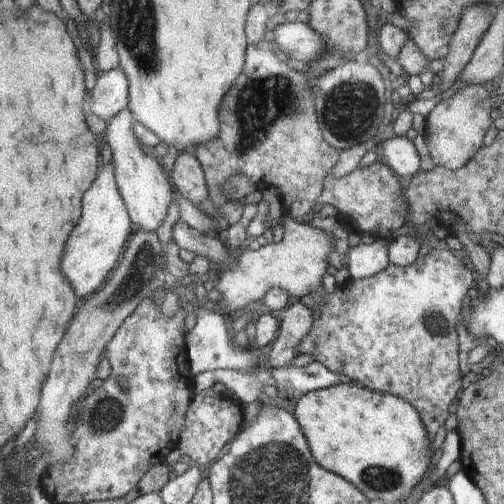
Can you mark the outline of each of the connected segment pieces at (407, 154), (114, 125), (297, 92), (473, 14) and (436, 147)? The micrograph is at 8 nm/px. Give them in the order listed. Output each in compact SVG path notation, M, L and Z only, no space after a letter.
M394 136L382 144L383 154L386 155L389 168L398 178L410 179L420 170L421 157L413 142L406 136Z
M128 108L123 109L107 123L104 141L112 147L116 184L124 198L125 206L129 208L130 219L138 229L156 233L167 215L171 201L174 200L174 188L165 178L158 157L148 154L147 150L138 146L139 141L132 132L133 122L136 123Z
M263 39L259 44L248 46L245 66L232 90L222 100L218 112L220 133L210 143L194 147L194 156L200 164L207 194L216 208L221 208L229 200L225 187L235 175L243 175L250 183L264 184L266 176L276 174L276 190L284 192L281 202L287 209L283 214L294 221L304 221L314 215L322 195L323 183L336 165L339 152L331 148L323 139L317 124L315 92L306 73L290 68L287 62L280 62L273 51L273 44Z
M473 5L463 13L447 50L444 68L438 73L434 84L428 90L429 94L442 95L455 84L470 62L478 44L486 35L495 10L496 7Z
M468 85L454 96L440 100L428 116L425 130L429 158L438 167L457 170L467 164L483 146L486 131L491 127L500 104L492 100L482 85Z

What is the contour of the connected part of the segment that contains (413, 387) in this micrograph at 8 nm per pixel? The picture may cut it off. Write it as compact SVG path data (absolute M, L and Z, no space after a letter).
M434 247L433 250L422 260L416 260L413 264L406 267L395 266L394 264L389 264L384 270L370 276L366 279L350 279L346 284L342 286L338 285L337 290L333 294L329 294L326 300L326 304L322 306L316 306L311 309L313 312L313 326L305 340L300 342L298 345L298 351L300 353L308 353L314 357L314 361L321 363L328 371L331 371L334 375L344 375L346 378L350 378L353 383L363 381L368 389L376 390L377 392L389 393L394 397L400 398L405 402L408 402L411 406L416 408L416 411L421 416L424 427L428 432L429 438L433 442L436 431L440 426L444 425L450 414L450 404L454 402L454 399L459 397L460 392L464 388L461 373L459 369L458 353L459 353L459 340L457 326L460 320L462 304L468 296L468 291L470 286L475 284L475 274L474 272L467 270L463 267L462 262L459 258L456 258L454 254L448 249Z

